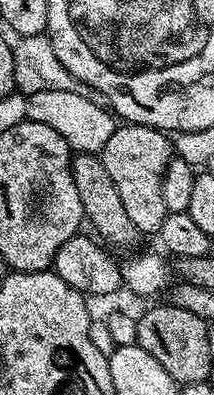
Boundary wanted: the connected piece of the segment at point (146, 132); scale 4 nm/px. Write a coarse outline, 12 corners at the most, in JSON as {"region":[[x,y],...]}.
{"region":[[124,123],[98,154],[141,235],[168,218],[163,129]]}

